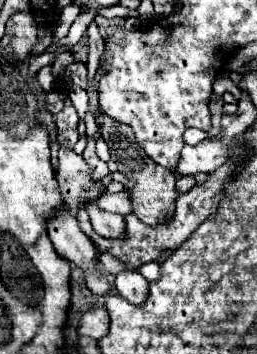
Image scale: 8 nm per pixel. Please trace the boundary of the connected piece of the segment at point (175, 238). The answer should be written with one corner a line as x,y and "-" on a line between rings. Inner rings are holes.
228,160
222,168
214,170
208,180
204,184
196,184
190,192
186,194
180,194
178,200
176,200
176,210
174,210
174,216
166,222
166,224
158,224
158,226
146,226
144,222
140,222
134,214
128,214
126,216
126,240
106,240
102,236
98,236
94,230
92,230
92,224
88,220
88,212
82,210
80,216
78,216
78,222
80,222
80,228
86,232
86,236
100,248
100,252
108,252
112,256
116,256
118,260
122,260
124,264
132,266
132,268
140,268
142,264
146,262
152,262
158,258
158,254
162,250
168,250
168,248
176,248
180,246
212,212
216,212
220,200
222,200
222,190
224,190
224,184
236,176
238,168
236,168
236,160

